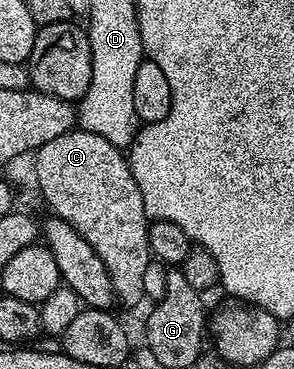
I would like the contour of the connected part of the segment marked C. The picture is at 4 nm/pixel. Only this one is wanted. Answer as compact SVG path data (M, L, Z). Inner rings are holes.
M73 130L62 134L62 138L54 138L54 142L46 142L34 153L36 159L36 184L44 195L51 211L62 217L90 246L96 248L98 258L108 271L112 283L112 294L117 301L124 304L136 304L145 299L142 290L142 278L150 259L148 251L149 219L142 202L142 190L138 190L138 182L134 182L132 171L128 165L128 157L121 149L113 146L112 141L94 134L91 130Z

